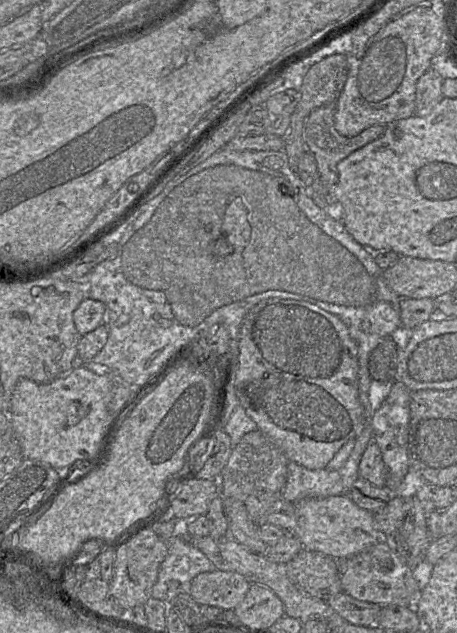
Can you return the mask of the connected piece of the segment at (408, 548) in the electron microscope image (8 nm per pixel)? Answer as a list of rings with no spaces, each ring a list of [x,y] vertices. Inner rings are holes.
[[[415,497],[403,499],[405,518],[402,526],[396,531],[400,537],[397,554],[414,569],[425,561],[427,549],[433,539],[430,537],[425,510],[420,500]]]

